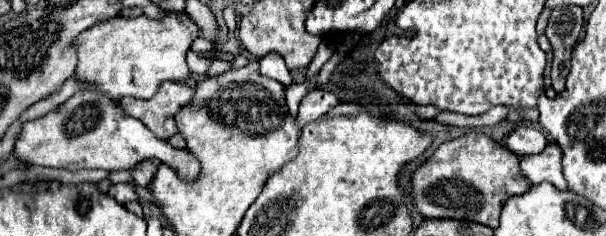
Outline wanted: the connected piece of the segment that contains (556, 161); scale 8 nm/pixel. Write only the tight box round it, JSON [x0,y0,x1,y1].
[520,144,566,190]

